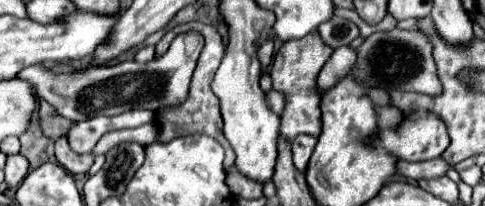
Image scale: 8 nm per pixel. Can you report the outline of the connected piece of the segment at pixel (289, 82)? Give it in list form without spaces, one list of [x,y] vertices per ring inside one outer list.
[[[311,32],[301,40],[283,42],[283,46],[277,50],[273,58],[271,82],[273,82],[273,90],[283,92],[285,96],[285,108],[281,114],[281,134],[289,142],[299,134],[309,134],[309,136],[321,134],[321,110],[319,110],[321,94],[317,90],[317,74],[323,68],[323,64],[329,60],[331,52],[333,48],[329,48],[321,40],[319,32]]]

